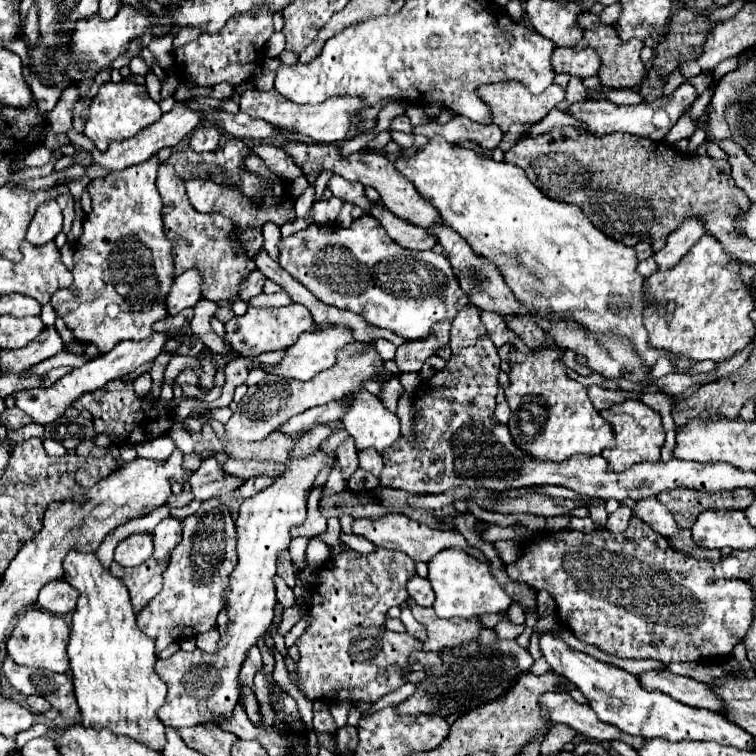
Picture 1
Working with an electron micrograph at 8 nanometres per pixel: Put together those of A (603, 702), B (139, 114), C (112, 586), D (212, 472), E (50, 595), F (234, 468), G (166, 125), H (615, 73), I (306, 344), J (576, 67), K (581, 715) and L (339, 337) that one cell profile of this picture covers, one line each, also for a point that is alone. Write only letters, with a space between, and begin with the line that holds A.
A
B
C
D
E
F
G
H
I L
J
K

